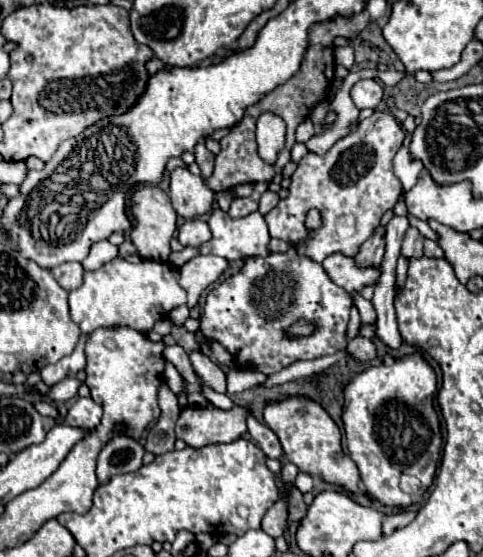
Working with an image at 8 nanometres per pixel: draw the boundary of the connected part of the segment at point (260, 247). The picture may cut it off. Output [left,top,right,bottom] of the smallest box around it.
[199,207,271,261]

